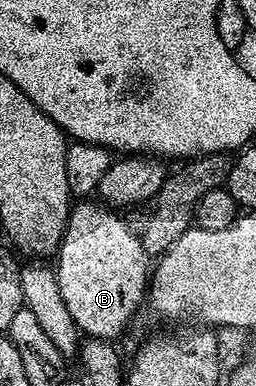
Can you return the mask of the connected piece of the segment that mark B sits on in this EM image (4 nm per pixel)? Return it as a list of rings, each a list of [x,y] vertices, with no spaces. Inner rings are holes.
[[[92,199],[81,200],[71,206],[64,238],[54,257],[54,268],[58,291],[62,291],[62,300],[65,301],[81,334],[84,337],[97,337],[102,341],[115,342],[116,337],[123,335],[124,328],[131,323],[140,301],[142,305],[145,300],[150,284],[150,258],[145,253],[139,236],[127,230],[124,218],[119,212]]]

